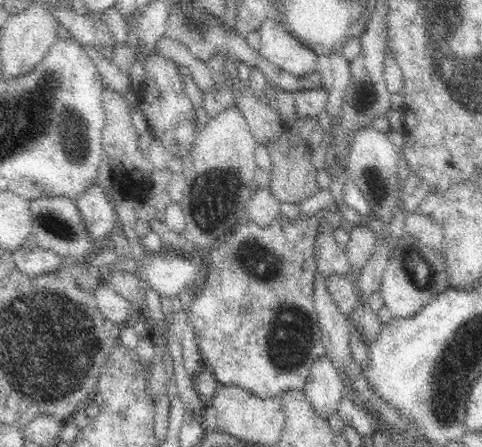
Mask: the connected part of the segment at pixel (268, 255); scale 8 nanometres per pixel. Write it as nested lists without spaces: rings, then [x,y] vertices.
[[[324,209],[300,225],[280,218],[268,229],[245,219],[232,233],[222,236],[207,250],[207,282],[204,291],[194,297],[190,304],[188,320],[199,354],[220,386],[237,386],[260,398],[275,397],[290,390],[303,390],[312,363],[325,355],[315,301],[315,236],[322,225],[338,231],[344,230],[346,224],[349,222],[339,209]]]

